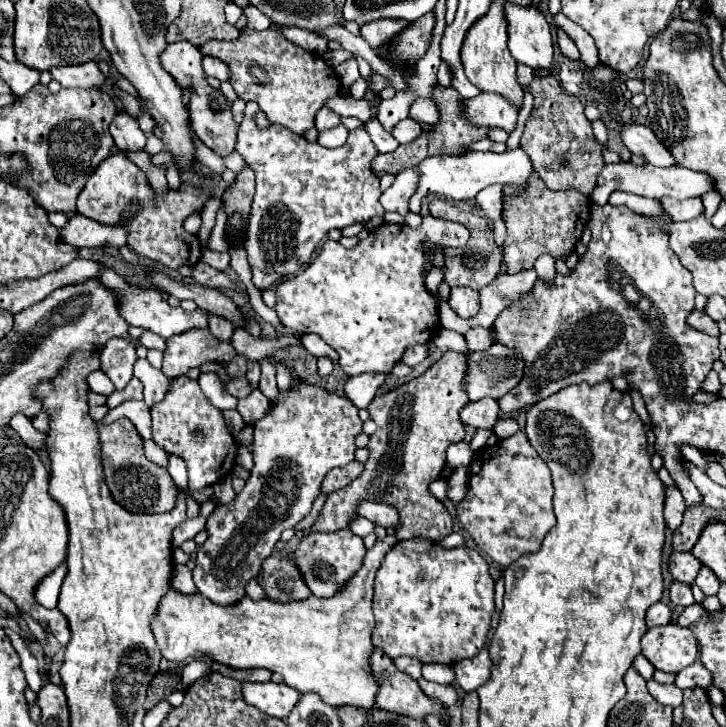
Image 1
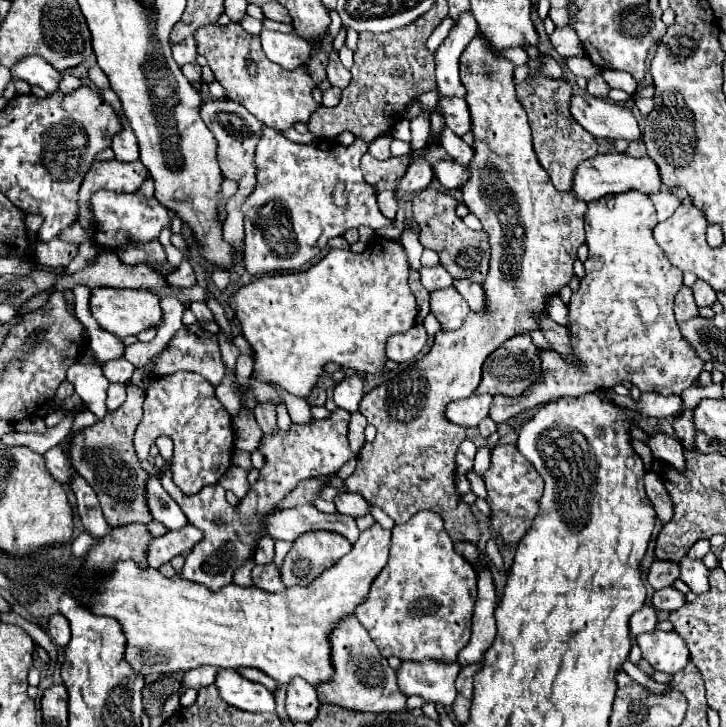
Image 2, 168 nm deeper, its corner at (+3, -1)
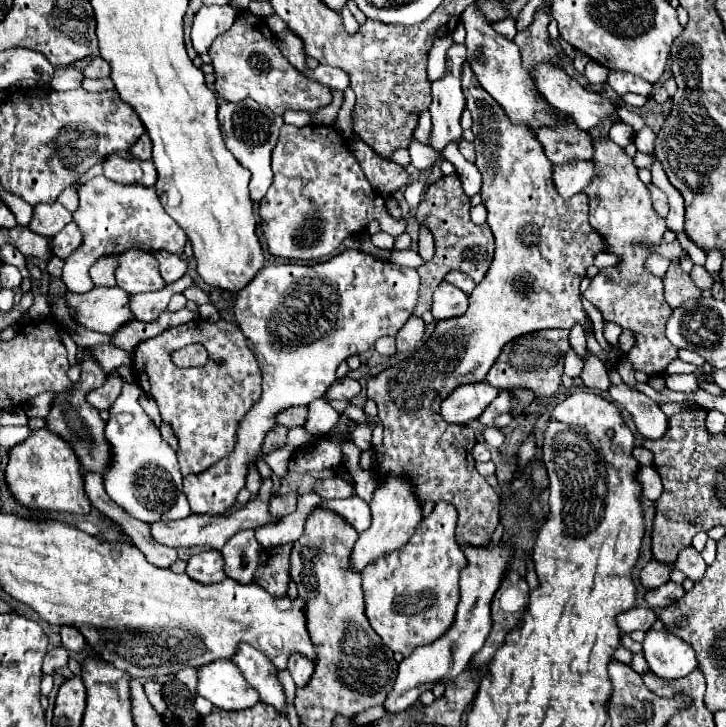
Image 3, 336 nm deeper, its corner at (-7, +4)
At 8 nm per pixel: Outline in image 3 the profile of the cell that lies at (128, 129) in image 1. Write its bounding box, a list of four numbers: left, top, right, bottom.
[130,133,152,159]

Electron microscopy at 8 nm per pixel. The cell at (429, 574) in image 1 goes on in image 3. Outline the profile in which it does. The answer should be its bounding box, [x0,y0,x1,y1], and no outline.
[362,503,466,657]

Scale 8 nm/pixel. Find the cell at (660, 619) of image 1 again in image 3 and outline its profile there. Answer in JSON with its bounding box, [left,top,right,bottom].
[616,607,656,633]

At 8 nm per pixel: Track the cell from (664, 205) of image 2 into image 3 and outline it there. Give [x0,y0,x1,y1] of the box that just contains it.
[648,183,668,217]

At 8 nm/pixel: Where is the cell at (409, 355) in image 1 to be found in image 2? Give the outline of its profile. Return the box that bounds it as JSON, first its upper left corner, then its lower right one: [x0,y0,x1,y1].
[386,324,428,362]

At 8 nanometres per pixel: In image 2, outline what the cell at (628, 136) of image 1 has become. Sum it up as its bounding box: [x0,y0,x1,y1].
[570,96,642,142]

